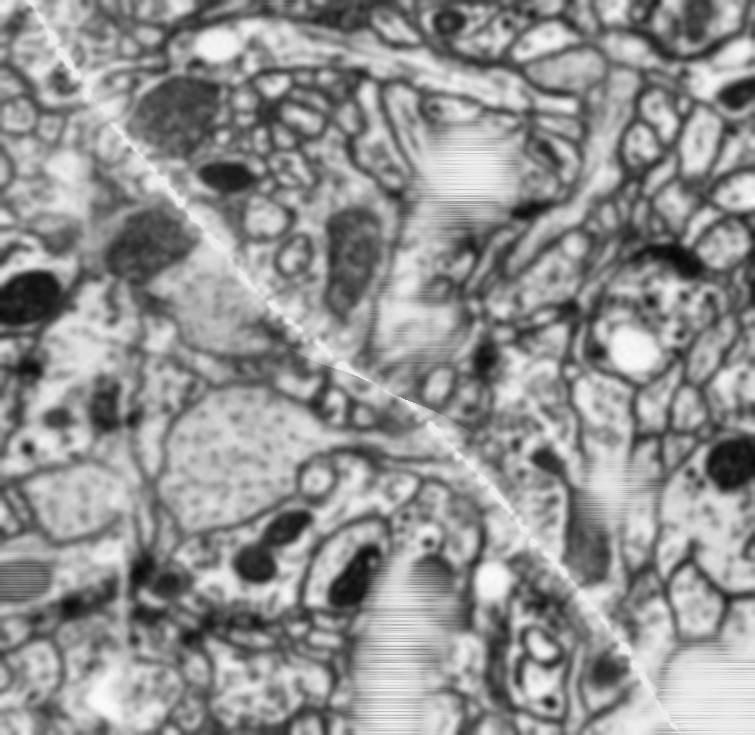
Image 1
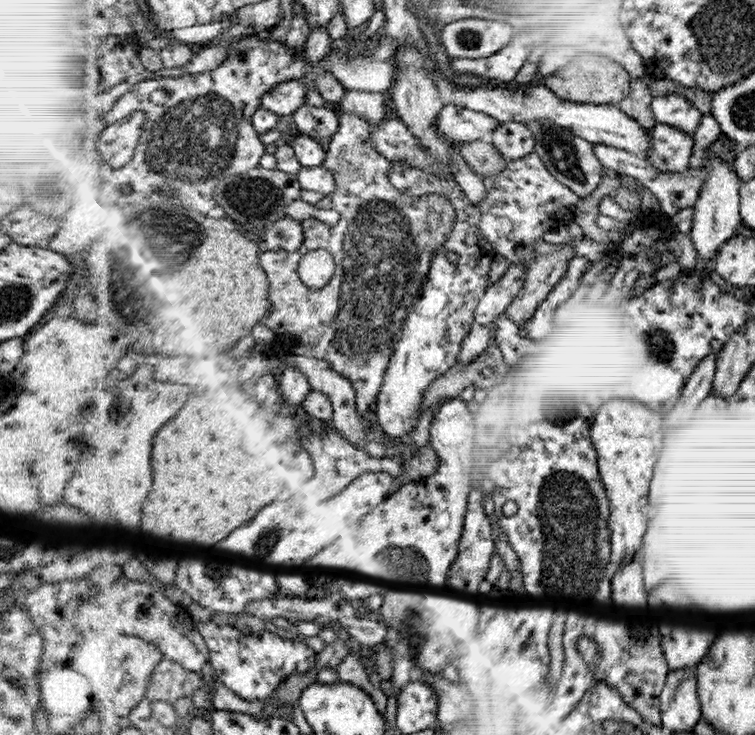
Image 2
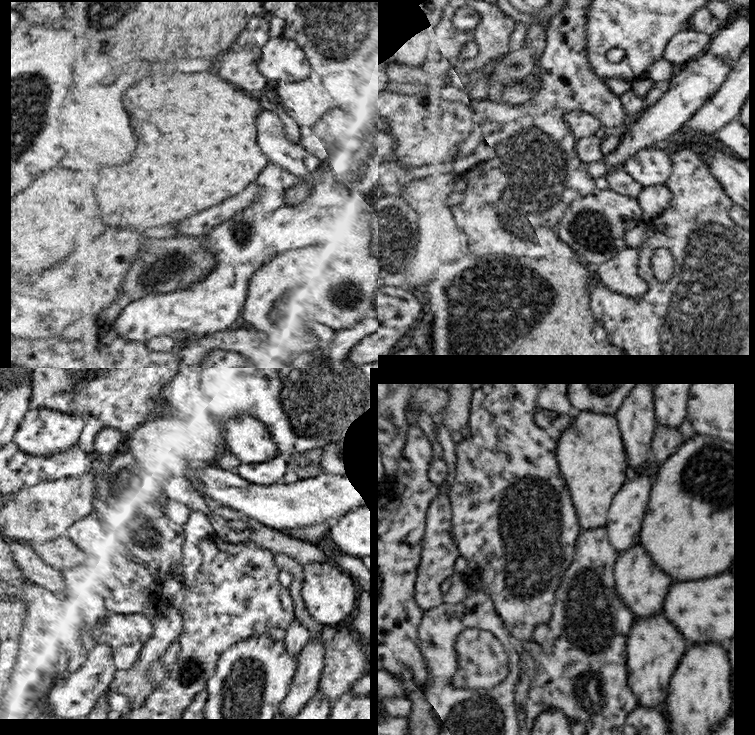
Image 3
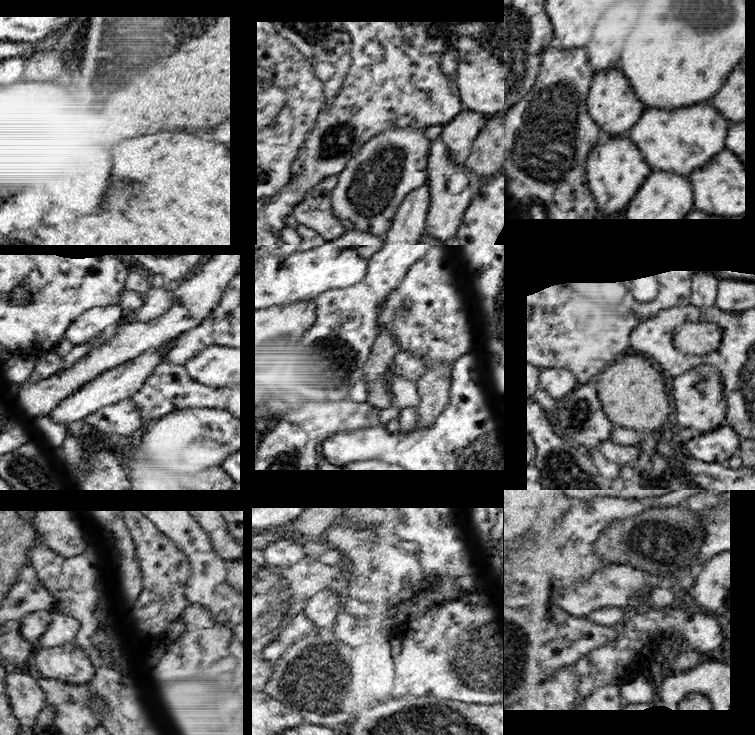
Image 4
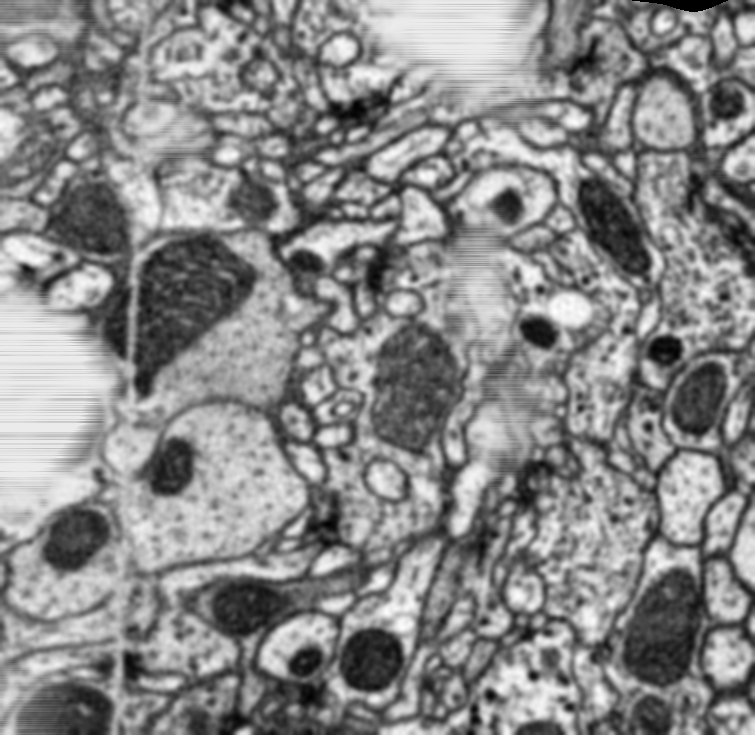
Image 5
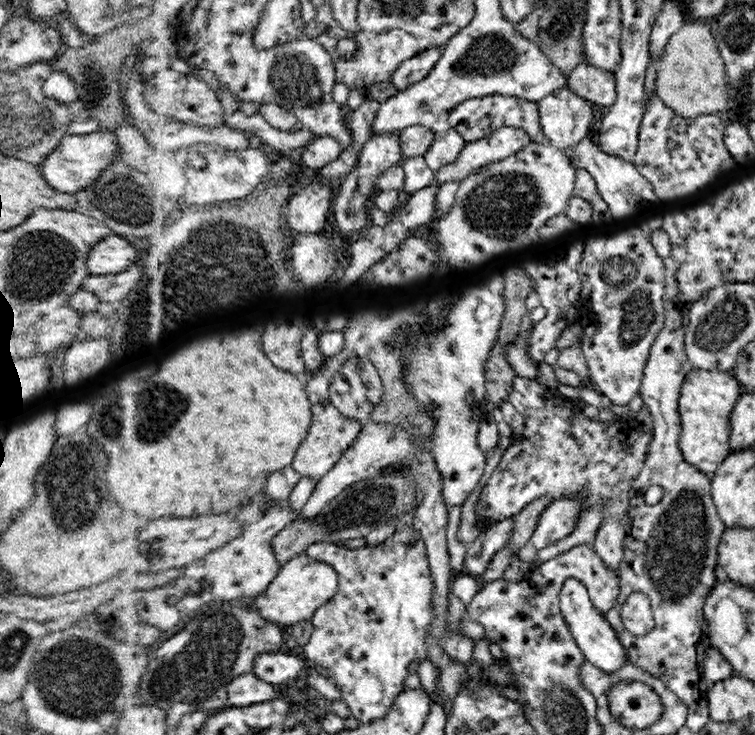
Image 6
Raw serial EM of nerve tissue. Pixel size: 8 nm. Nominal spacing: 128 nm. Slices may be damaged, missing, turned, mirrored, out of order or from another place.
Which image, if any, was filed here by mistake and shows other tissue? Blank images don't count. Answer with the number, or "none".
none

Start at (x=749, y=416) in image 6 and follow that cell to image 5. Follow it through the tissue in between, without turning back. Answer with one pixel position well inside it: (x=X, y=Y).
(x=722, y=522)

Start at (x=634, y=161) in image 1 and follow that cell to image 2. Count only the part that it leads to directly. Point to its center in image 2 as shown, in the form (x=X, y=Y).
(x=671, y=150)

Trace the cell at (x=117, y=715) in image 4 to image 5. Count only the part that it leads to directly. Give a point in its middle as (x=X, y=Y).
(x=412, y=369)

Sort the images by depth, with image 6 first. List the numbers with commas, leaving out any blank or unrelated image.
6, 5, 4, 3, 2, 1

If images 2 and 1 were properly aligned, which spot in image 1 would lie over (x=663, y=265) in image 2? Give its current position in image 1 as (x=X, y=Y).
(x=644, y=244)

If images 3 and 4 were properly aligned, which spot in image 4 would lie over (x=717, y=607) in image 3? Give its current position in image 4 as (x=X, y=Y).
(x=682, y=149)

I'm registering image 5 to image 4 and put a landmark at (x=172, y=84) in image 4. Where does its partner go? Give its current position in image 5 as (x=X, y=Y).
(x=211, y=356)

